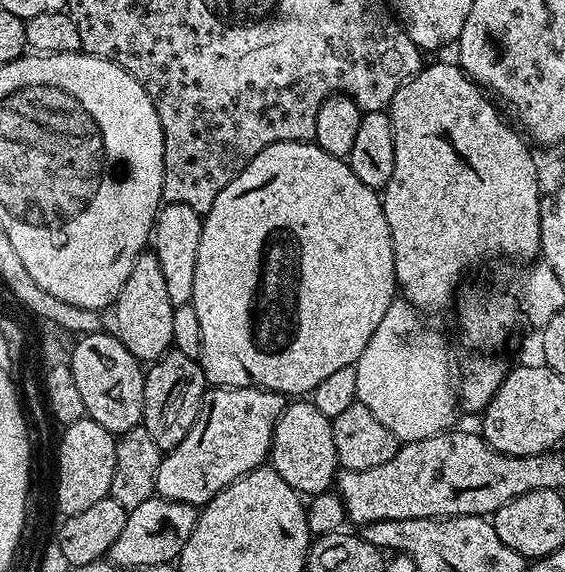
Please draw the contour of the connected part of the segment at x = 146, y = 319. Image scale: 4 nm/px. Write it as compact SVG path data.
M154 252L140 253L133 263L133 271L129 271L129 279L125 279L125 287L121 287L113 306L113 329L119 342L141 363L158 361L172 348L174 310L169 291L165 291L165 275L161 275L161 263L157 263Z

